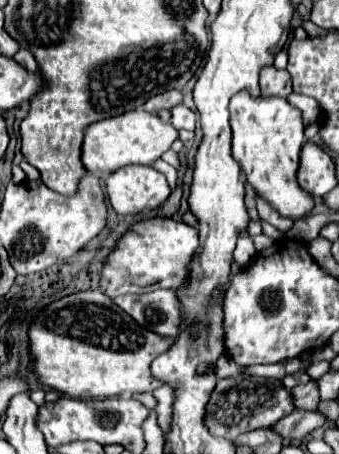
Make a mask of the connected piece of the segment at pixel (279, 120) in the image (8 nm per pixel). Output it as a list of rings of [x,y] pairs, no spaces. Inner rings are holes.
[[[247,90],[231,98],[231,128],[233,128],[233,156],[239,160],[245,180],[255,192],[265,198],[279,214],[293,220],[307,216],[313,208],[313,198],[297,186],[297,166],[303,148],[305,124],[301,110],[289,104],[287,98],[251,96]]]

